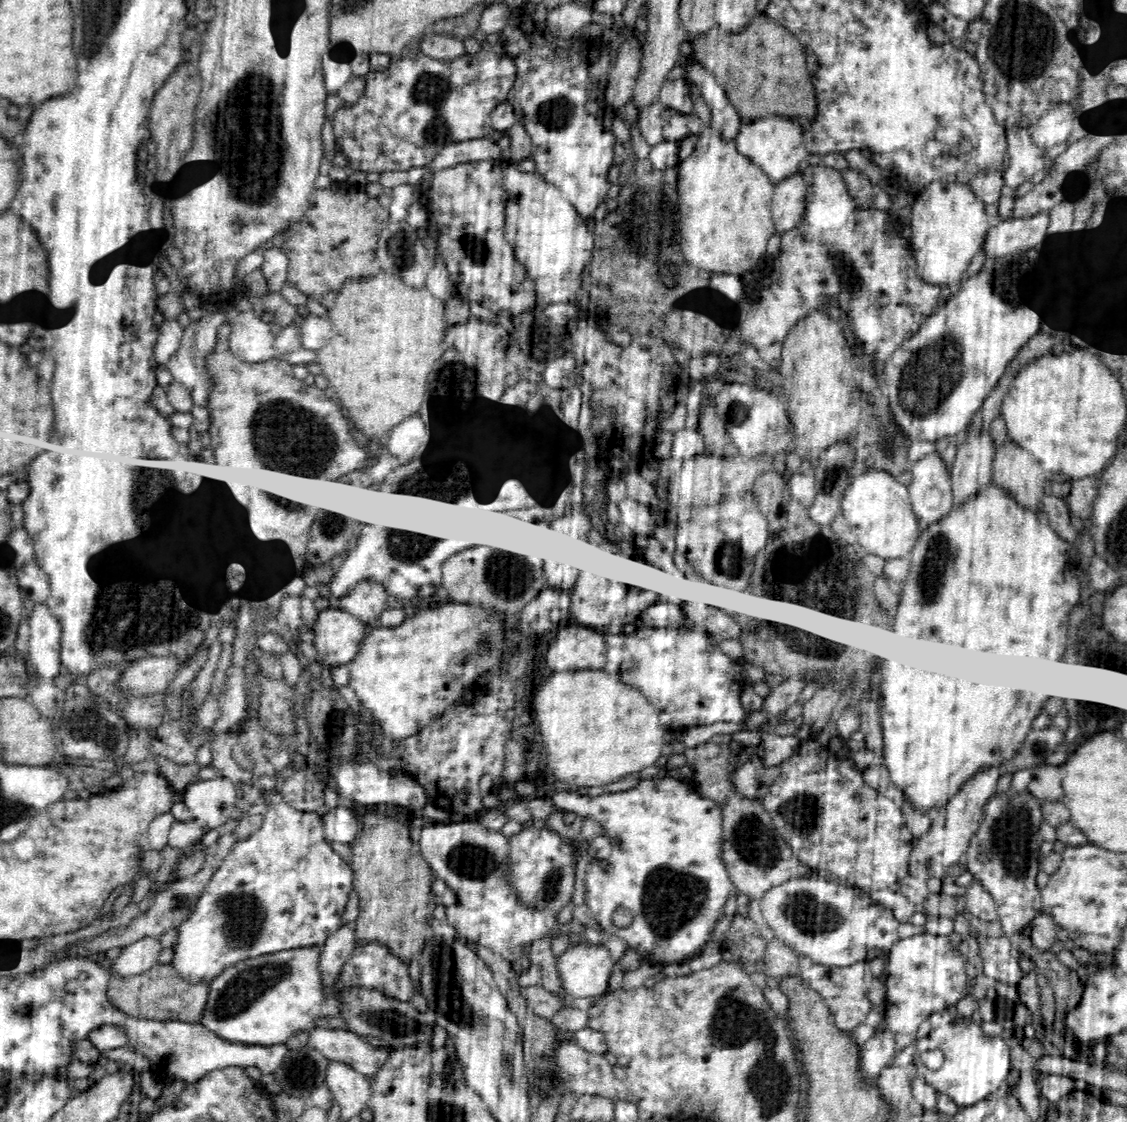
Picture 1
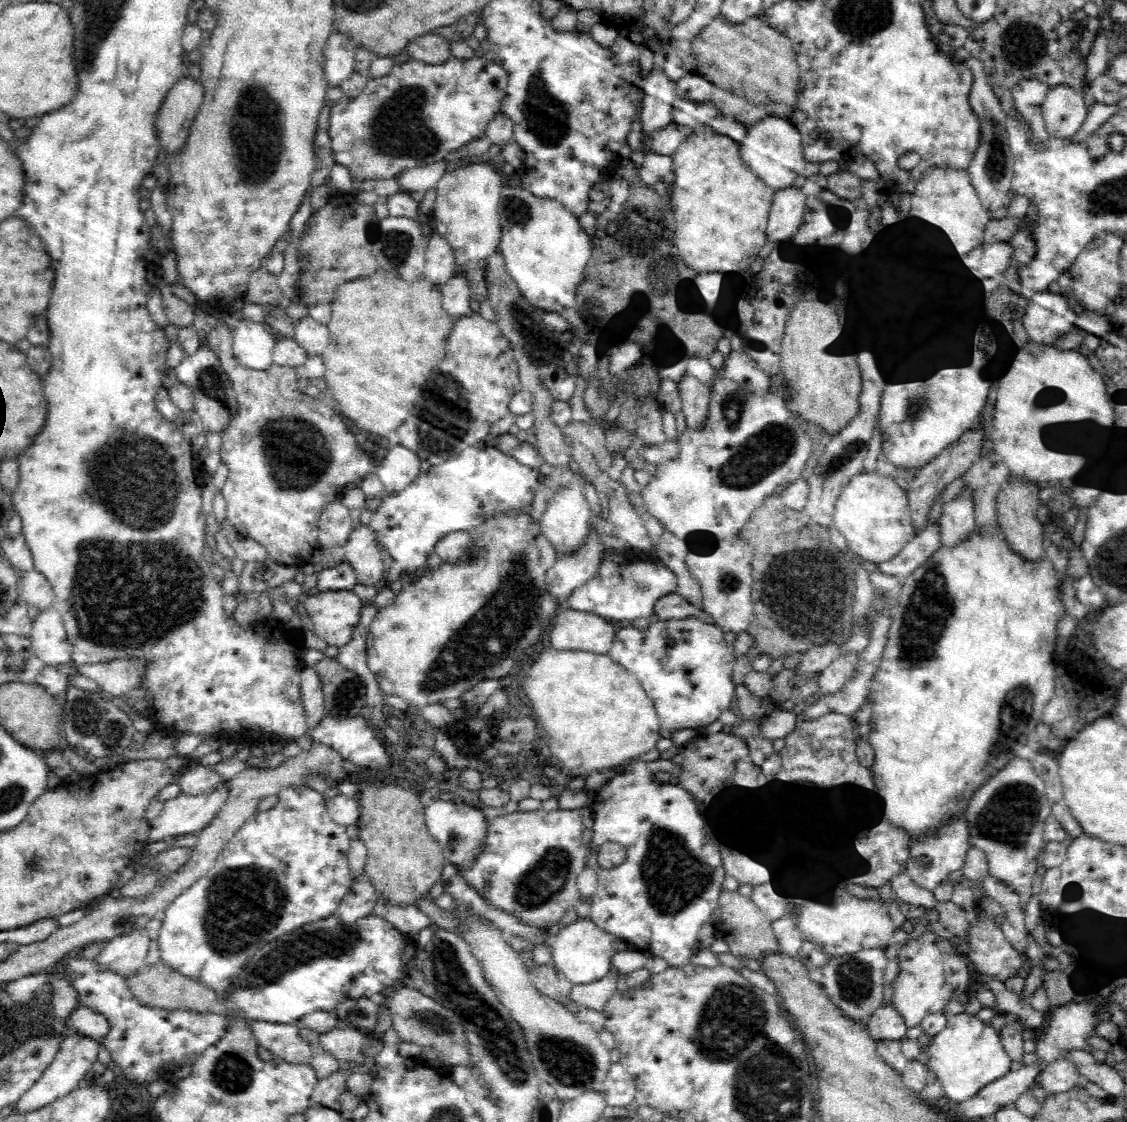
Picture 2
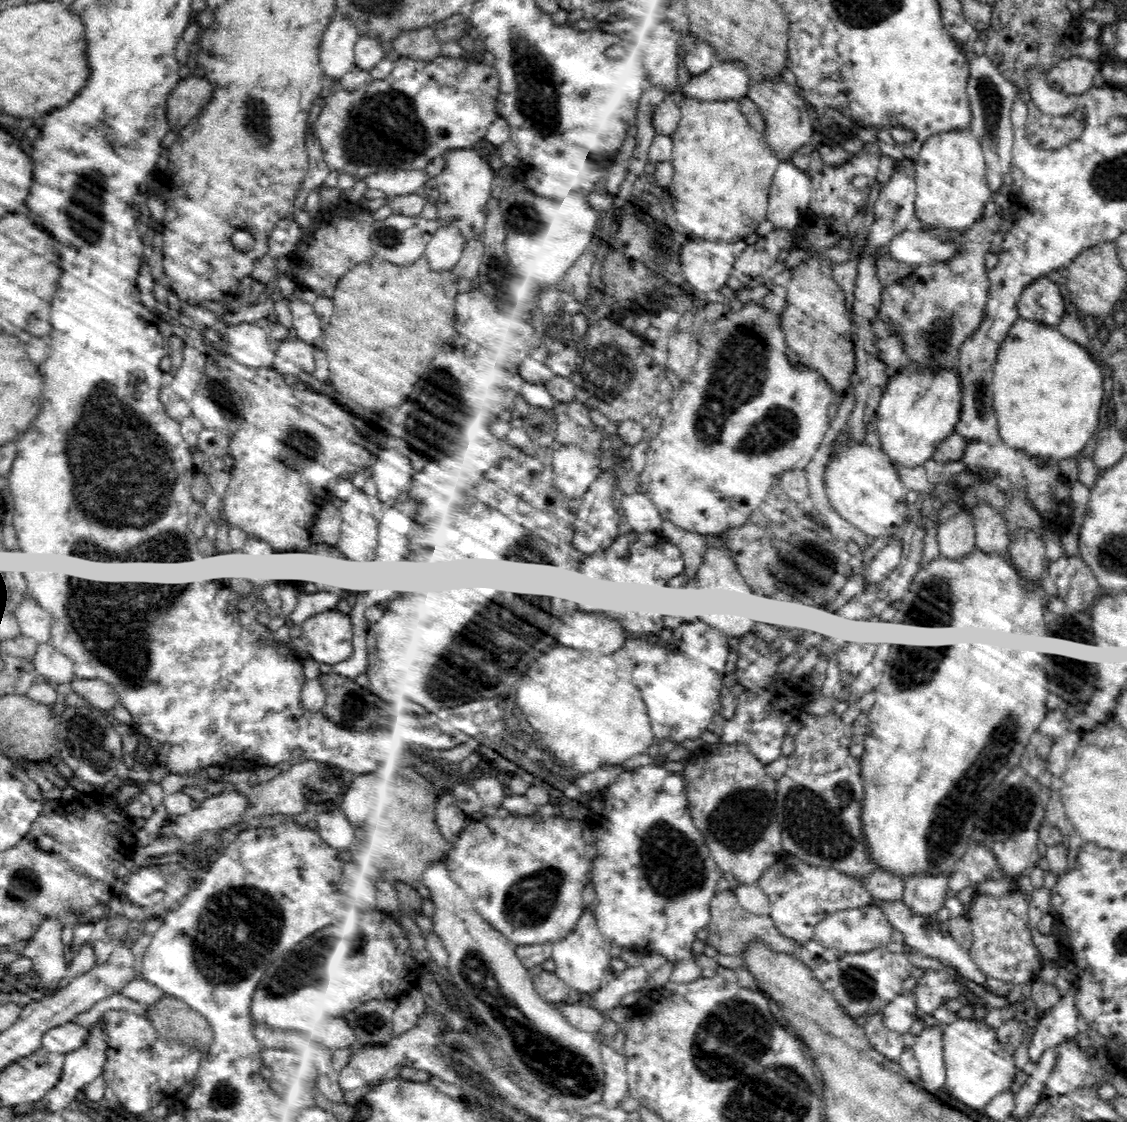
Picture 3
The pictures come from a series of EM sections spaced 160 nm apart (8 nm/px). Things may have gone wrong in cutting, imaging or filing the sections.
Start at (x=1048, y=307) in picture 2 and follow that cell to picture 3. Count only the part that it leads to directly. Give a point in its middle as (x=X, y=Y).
(x=1041, y=301)

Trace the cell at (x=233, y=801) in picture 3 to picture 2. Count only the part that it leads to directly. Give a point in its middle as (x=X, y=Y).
(x=186, y=815)

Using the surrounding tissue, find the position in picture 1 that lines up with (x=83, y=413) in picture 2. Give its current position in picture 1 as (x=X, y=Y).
(x=83, y=411)

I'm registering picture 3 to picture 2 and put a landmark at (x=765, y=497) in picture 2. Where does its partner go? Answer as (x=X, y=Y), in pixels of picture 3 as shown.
(x=768, y=480)

